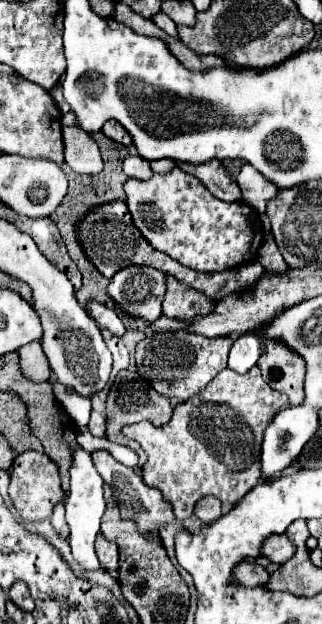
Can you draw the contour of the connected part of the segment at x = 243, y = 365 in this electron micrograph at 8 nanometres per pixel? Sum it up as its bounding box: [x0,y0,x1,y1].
[228,331,262,373]

